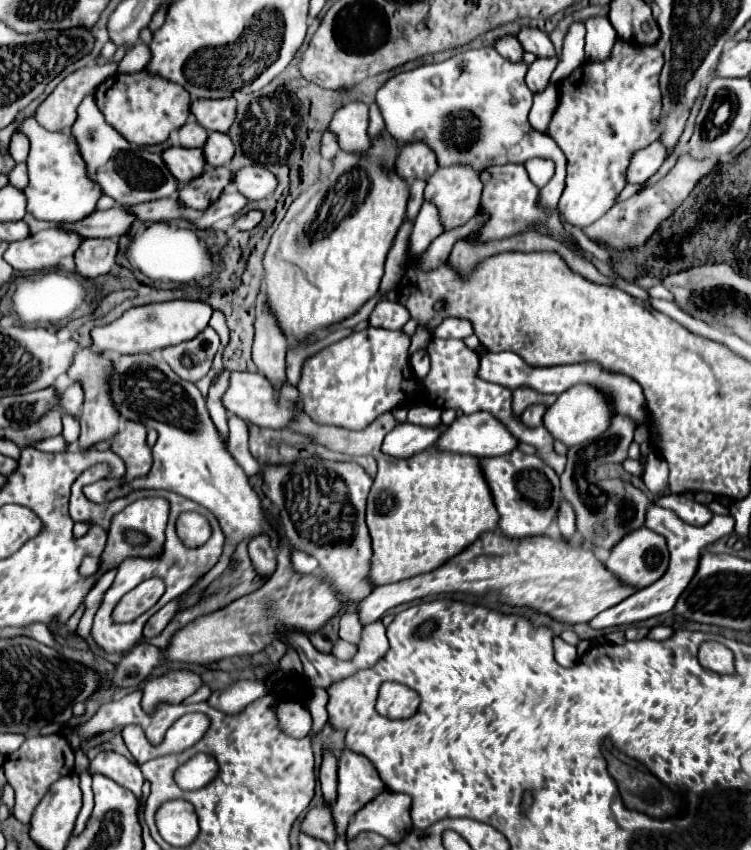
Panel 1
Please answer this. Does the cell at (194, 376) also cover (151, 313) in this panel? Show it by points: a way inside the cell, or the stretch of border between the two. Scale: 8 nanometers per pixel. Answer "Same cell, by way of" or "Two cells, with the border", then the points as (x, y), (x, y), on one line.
Two cells, with the border (158, 352), (168, 346), (175, 346), (176, 344), (193, 340), (196, 336), (200, 335), (200, 332), (204, 331), (204, 328), (209, 326)

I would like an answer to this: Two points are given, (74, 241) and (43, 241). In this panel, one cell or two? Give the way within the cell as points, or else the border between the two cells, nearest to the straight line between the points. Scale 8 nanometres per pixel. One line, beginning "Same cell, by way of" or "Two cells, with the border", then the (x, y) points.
Same cell, by way of (57, 241)

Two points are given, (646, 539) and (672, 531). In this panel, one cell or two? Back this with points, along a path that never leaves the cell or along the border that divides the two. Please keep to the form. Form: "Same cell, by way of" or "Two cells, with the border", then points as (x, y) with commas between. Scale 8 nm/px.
Two cells, with the border (639, 589), (647, 588), (650, 584), (654, 584), (656, 580), (662, 578), (669, 566), (669, 550), (666, 539), (660, 533), (654, 532), (645, 525)

